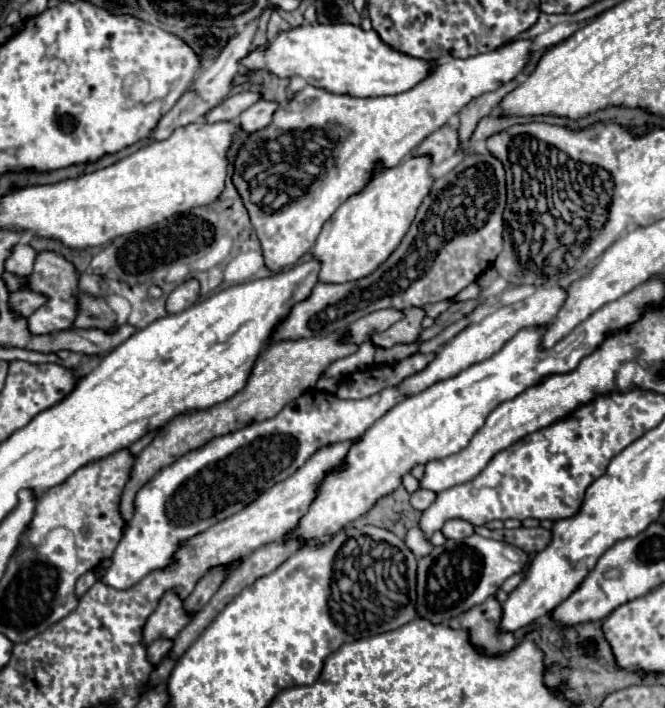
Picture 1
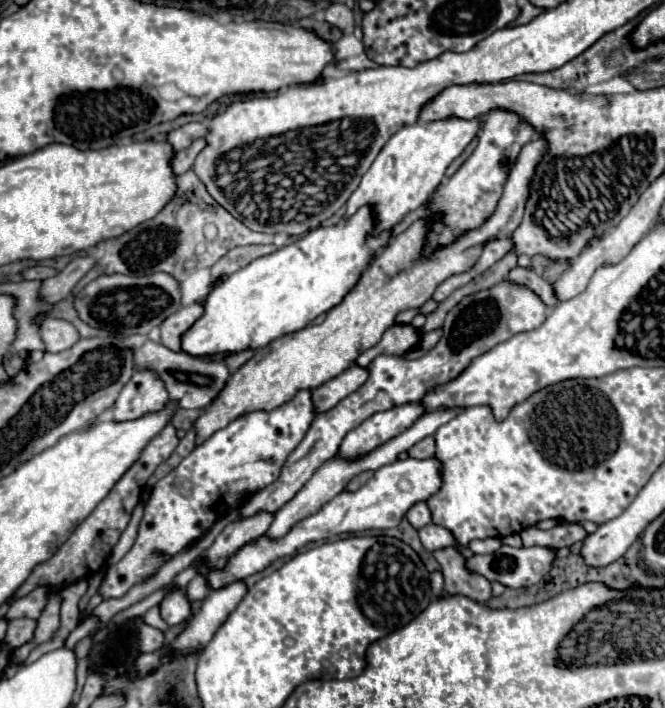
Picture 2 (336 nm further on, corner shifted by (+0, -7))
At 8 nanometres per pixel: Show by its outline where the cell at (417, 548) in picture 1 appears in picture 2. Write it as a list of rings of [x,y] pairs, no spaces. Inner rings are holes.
[[[442,547],[440,551],[434,551],[432,555],[442,567],[446,593],[466,595],[480,603],[492,597],[492,587],[488,579],[484,579],[482,575],[476,575],[474,571],[468,571],[466,559],[460,555],[456,547]]]

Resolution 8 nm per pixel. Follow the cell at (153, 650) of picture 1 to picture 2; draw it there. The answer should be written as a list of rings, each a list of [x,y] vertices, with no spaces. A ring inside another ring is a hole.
[[[174,589],[166,593],[166,597],[160,603],[160,617],[168,625],[180,625],[192,615],[192,603],[184,589]]]

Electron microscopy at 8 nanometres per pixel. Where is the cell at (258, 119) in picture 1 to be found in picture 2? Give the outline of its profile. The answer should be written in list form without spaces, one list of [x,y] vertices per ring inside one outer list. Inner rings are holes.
[[[196,139],[196,143],[190,143],[190,147],[186,147],[184,151],[174,153],[174,157],[170,159],[172,173],[174,173],[174,175],[182,175],[182,173],[186,173],[186,171],[192,167],[196,155],[200,153],[200,149],[202,149],[204,145],[206,145],[204,139]]]

